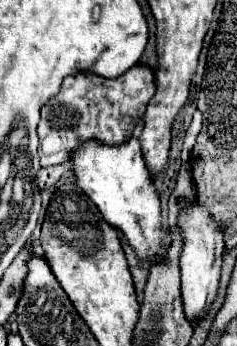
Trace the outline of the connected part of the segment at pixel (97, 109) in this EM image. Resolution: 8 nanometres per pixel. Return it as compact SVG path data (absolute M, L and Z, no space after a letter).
M136 64L126 74L108 80L92 72L80 72L62 80L58 96L50 98L40 110L40 164L54 166L70 160L70 152L86 140L104 144L124 144L132 138L134 124L144 116L150 98L156 92L154 72L150 66Z

